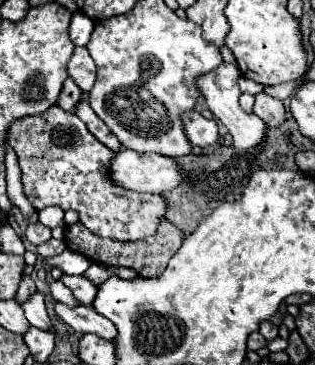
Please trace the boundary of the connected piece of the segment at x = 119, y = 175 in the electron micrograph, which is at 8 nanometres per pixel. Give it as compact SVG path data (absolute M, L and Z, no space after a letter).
M121 149L109 165L109 179L129 191L163 193L181 183L179 167L165 155Z

